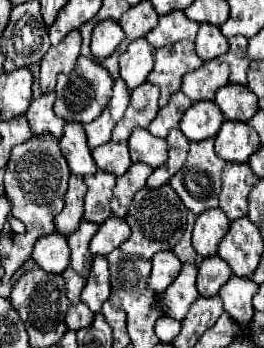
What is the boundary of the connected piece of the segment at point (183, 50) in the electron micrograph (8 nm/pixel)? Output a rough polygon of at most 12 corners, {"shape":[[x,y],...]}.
{"shape":[[193,42],[155,52],[147,82],[161,88],[161,108],[181,90],[181,78],[203,60]]}

